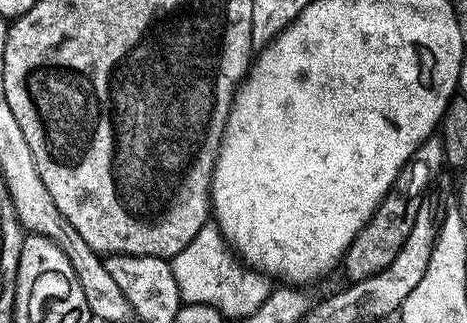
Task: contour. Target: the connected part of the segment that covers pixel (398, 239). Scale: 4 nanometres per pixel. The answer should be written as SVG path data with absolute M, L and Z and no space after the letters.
M435 134L425 140L408 158L408 162L396 174L396 182L388 190L388 194L380 202L380 206L372 214L372 218L356 234L356 238L348 246L344 257L344 267L351 281L372 278L372 274L380 274L384 266L392 266L392 258L400 254L400 246L404 246L408 234L412 234L412 225L416 223L416 214L424 207L422 195L430 184L434 172L443 171L446 159L441 135Z

